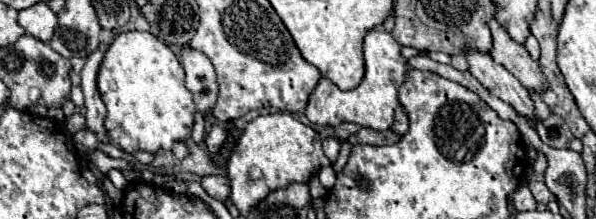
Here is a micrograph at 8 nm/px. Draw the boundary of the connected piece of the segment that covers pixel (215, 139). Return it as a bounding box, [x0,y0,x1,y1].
[205,125,227,153]

